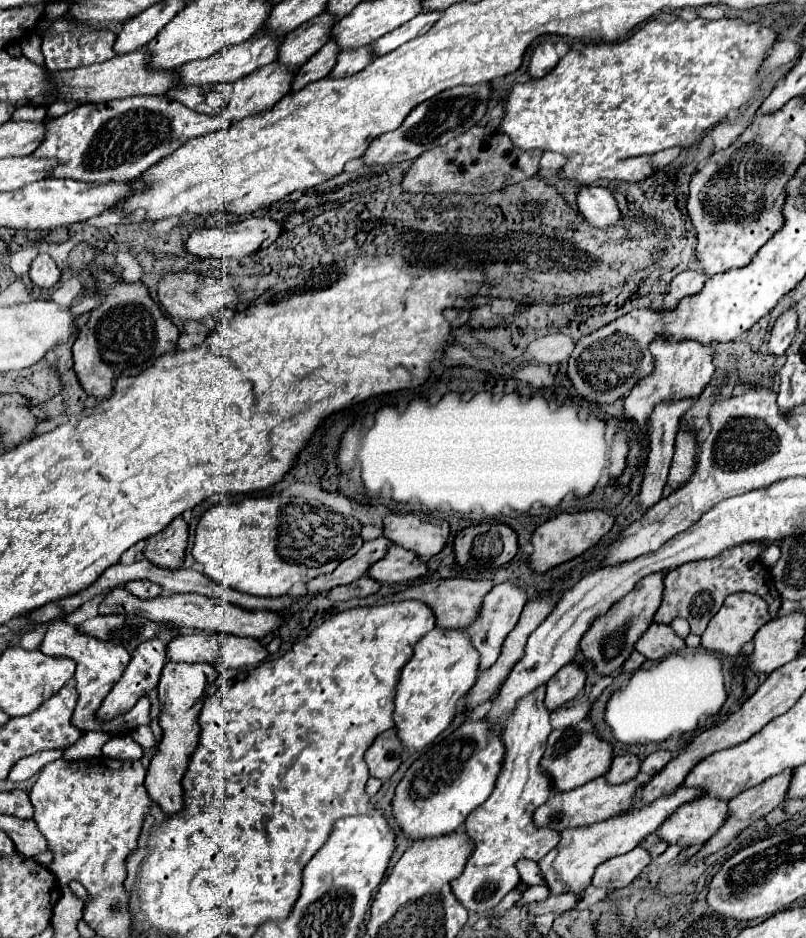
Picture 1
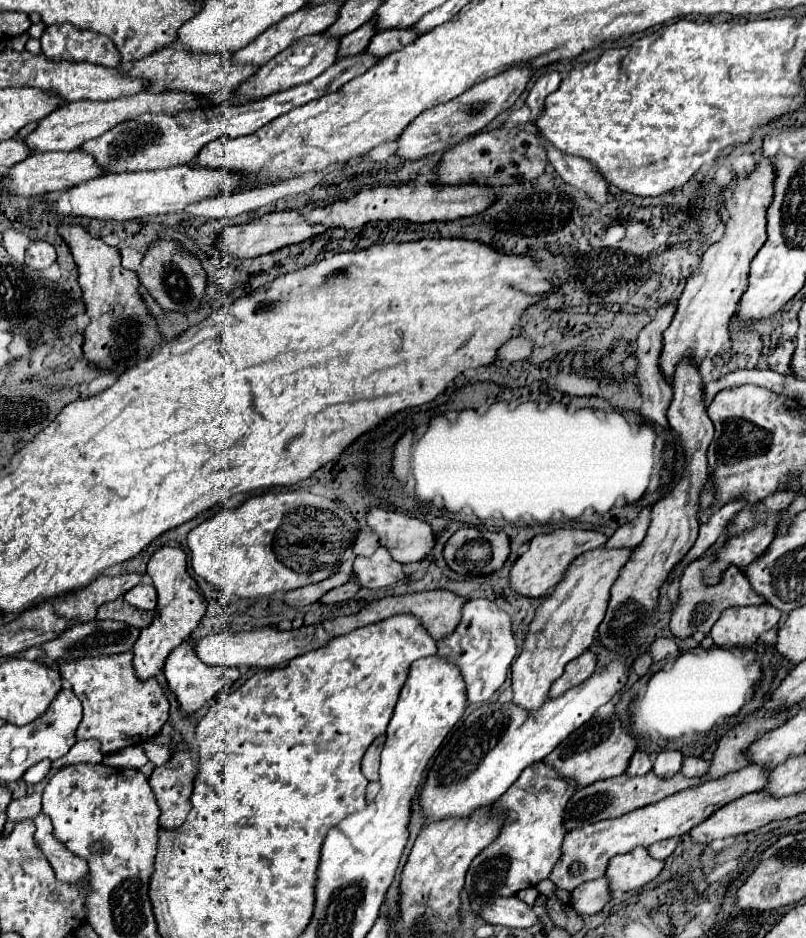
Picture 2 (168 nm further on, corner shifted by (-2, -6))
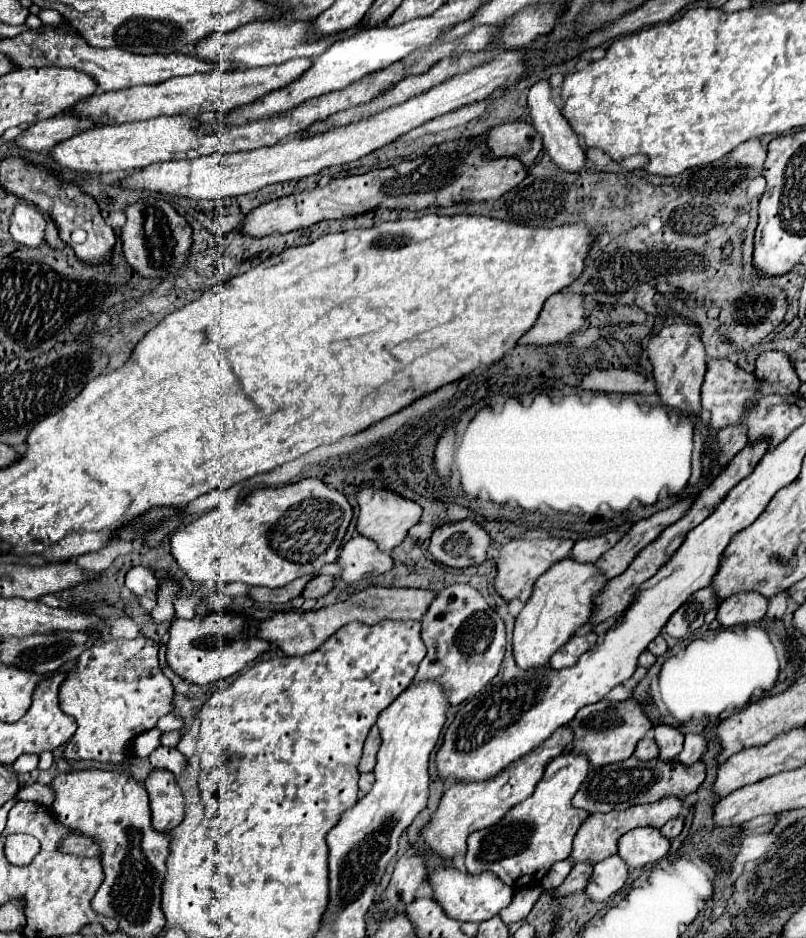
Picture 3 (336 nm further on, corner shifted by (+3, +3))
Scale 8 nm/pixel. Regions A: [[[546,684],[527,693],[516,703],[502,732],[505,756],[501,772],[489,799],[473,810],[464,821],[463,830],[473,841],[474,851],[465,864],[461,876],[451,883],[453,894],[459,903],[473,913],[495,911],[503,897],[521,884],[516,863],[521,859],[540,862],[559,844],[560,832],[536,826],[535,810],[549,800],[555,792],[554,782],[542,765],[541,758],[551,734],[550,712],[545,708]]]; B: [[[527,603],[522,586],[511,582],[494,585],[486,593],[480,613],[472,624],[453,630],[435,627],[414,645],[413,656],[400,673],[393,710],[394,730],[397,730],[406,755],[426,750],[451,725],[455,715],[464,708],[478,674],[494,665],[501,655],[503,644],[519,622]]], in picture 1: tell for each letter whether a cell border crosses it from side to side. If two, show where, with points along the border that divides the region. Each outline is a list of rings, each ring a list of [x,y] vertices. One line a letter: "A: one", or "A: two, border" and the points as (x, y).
A: one
B: two, border (463, 631), (467, 633), (473, 648), (478, 653), (479, 672)

